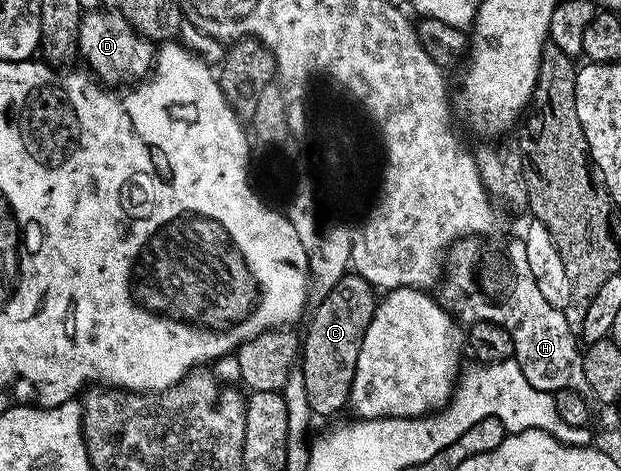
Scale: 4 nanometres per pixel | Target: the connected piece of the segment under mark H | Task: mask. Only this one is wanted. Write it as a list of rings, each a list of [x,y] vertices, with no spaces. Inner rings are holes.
[[[463,237],[450,246],[444,277],[439,283],[441,306],[462,323],[494,322],[507,328],[511,340],[515,340],[516,362],[528,384],[550,392],[571,388],[588,395],[578,335],[567,324],[564,310],[547,304],[539,292],[539,284],[535,284],[535,276],[527,265],[524,241],[520,237],[493,237]]]

